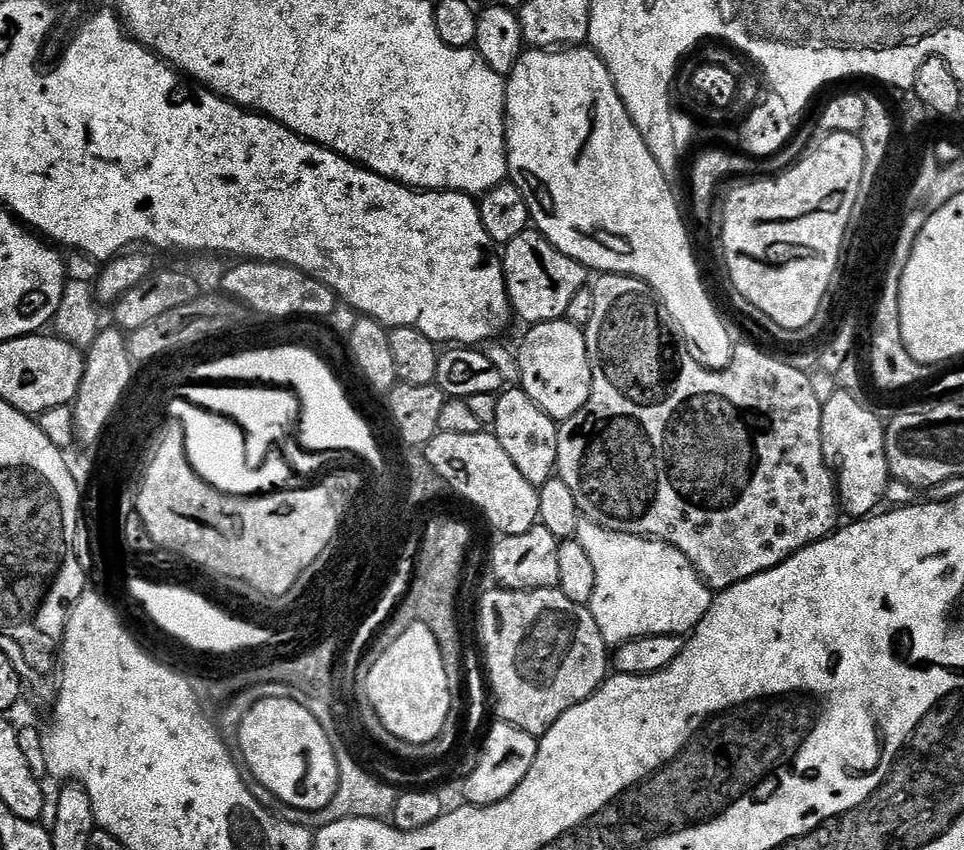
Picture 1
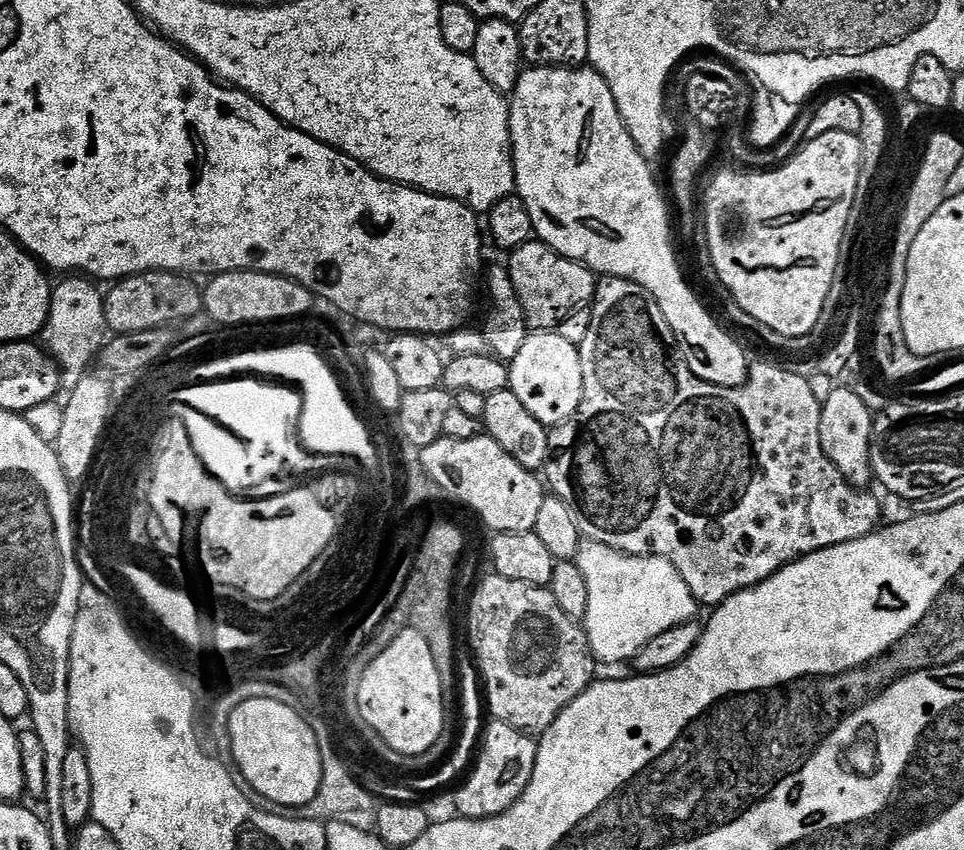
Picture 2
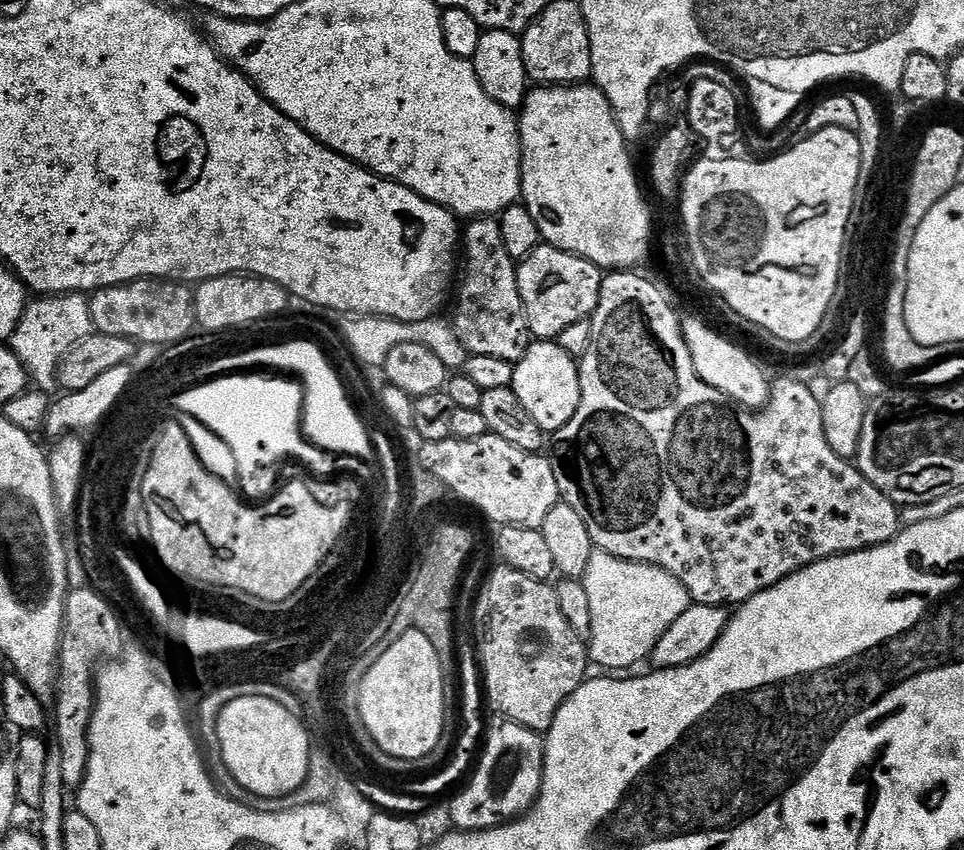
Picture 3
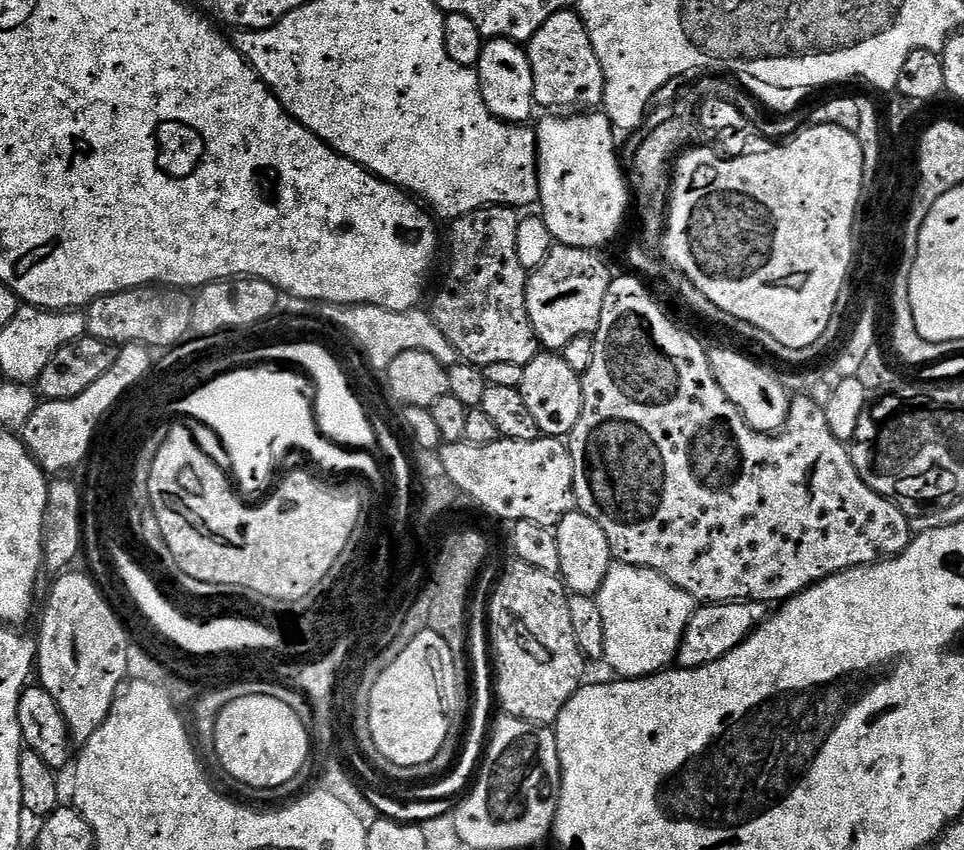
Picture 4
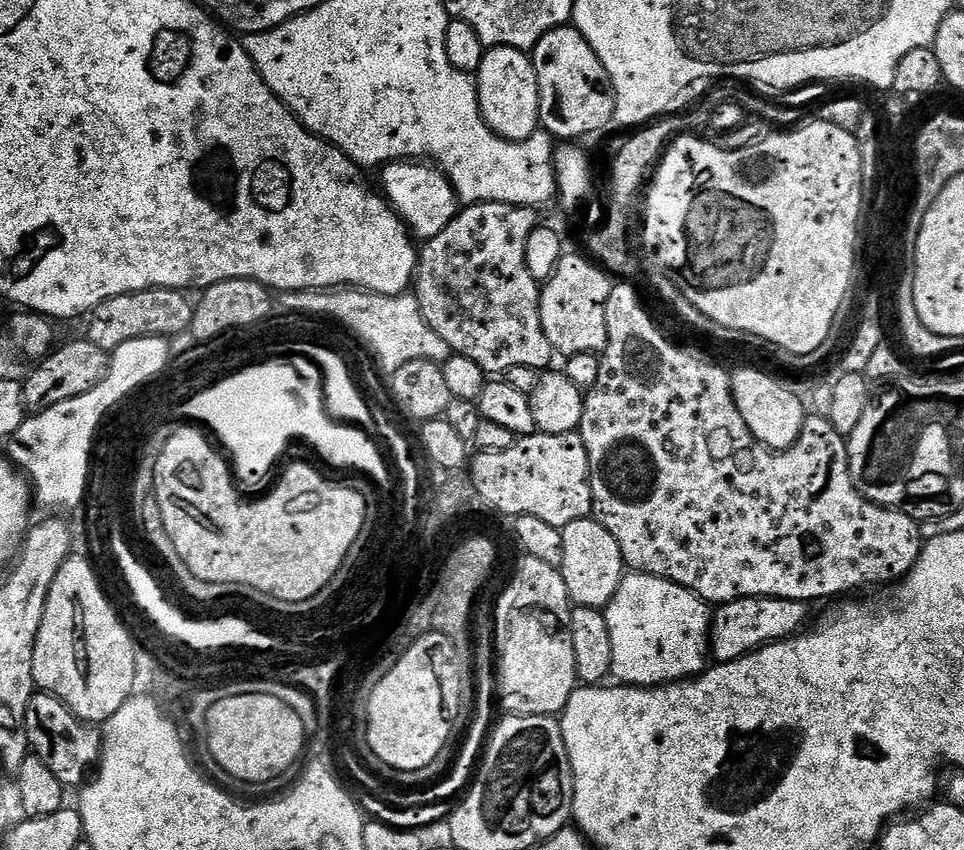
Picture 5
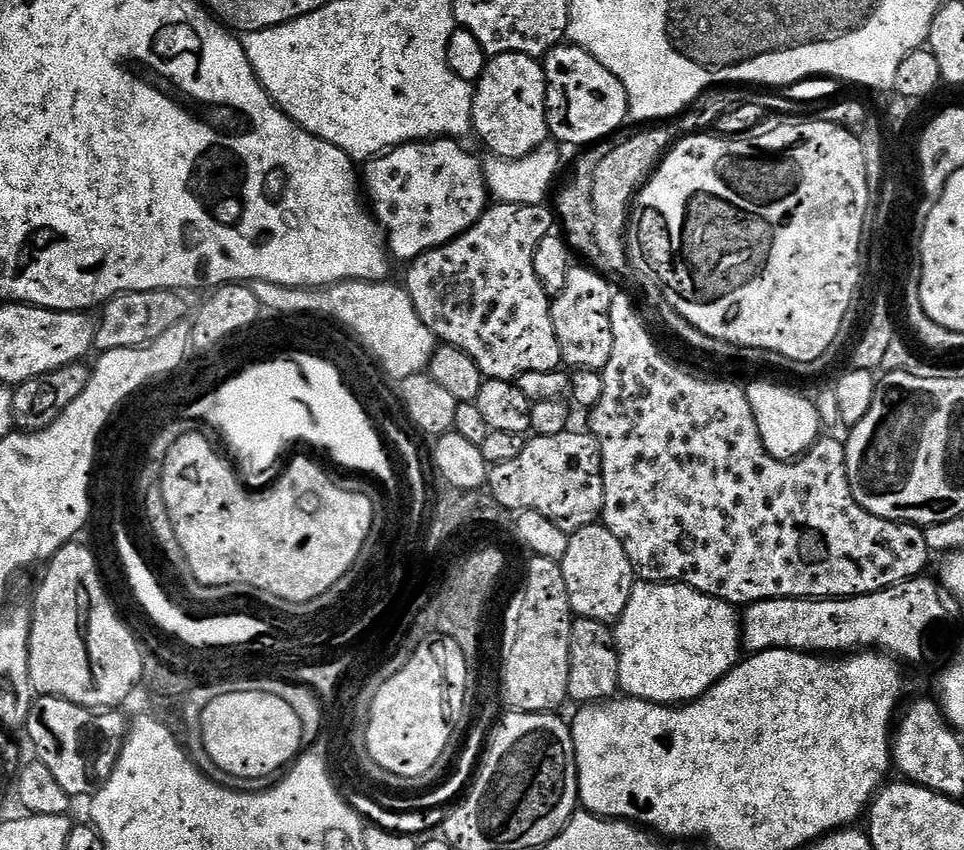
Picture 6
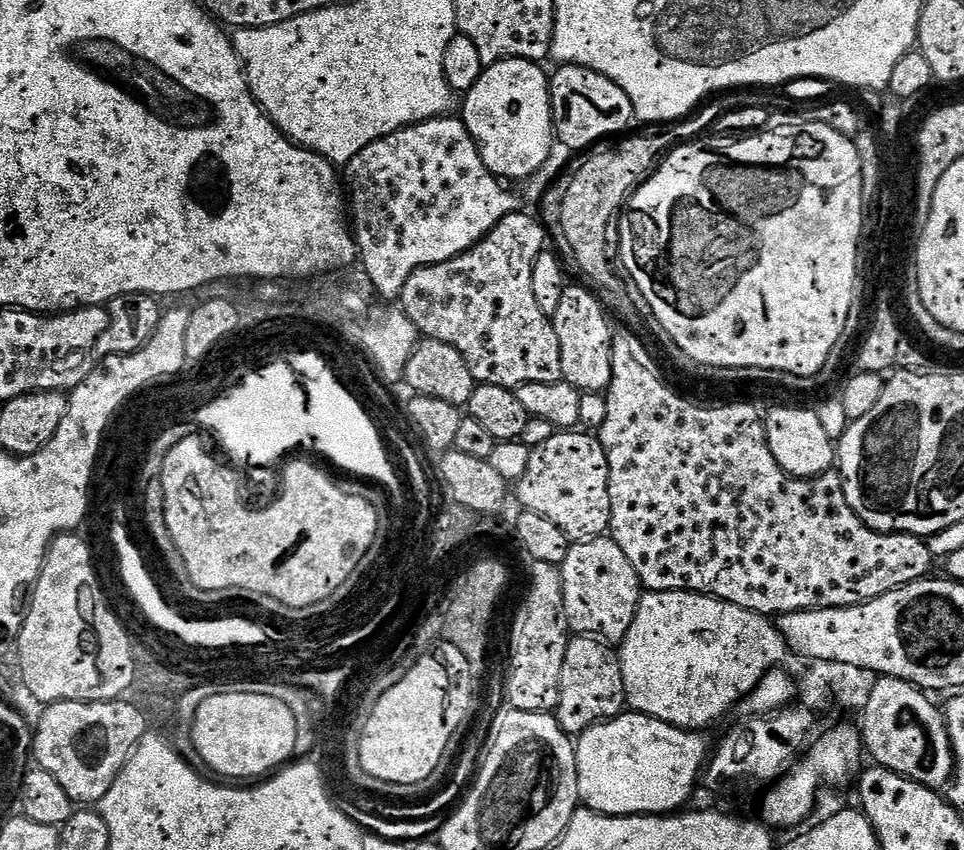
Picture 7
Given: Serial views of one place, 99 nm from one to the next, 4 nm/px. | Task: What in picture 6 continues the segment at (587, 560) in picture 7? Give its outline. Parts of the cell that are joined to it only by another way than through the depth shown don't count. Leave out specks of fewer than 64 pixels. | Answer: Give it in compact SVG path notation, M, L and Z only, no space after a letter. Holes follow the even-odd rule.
M600 522L569 535L560 569L566 578L573 613L579 618L590 618L606 625L619 620L622 610L626 610L626 602L630 602L632 587L638 583L630 558L626 550L622 550L622 542L618 542L618 538L614 538L614 534Z

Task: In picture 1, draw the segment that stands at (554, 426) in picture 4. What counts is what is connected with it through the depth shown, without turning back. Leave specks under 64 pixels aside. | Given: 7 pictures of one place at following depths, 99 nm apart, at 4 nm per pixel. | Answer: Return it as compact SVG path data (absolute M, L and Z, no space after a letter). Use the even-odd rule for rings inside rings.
M567 319L533 324L518 348L521 366L519 387L550 418L557 422L570 419L586 406L592 393L592 371L586 350L584 328Z

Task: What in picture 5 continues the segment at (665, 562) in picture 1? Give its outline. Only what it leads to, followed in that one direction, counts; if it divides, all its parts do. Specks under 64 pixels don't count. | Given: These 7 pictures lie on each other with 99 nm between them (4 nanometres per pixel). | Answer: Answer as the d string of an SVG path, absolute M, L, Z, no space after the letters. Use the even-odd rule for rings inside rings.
M629 571L622 578L618 586L618 594L608 603L608 607L603 609L606 618L606 626L610 626L610 643L614 646L614 662L612 663L612 676L615 677L621 685L631 686L633 688L657 688L659 684L675 684L678 680L687 680L693 676L700 675L710 664L710 637L712 635L713 609L708 601L696 596L690 590L678 586L669 580L663 580L657 576L651 576L645 572Z

